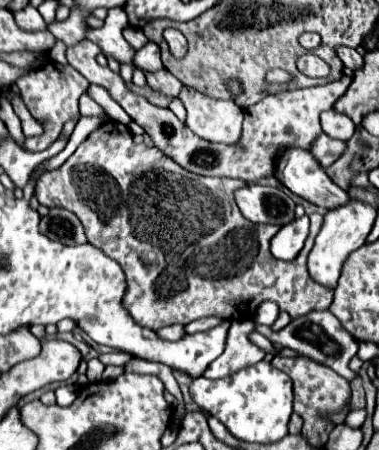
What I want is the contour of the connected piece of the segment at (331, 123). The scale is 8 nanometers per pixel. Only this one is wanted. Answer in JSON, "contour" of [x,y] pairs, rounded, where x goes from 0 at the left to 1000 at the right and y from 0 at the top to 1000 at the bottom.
{"contour":[[[865,244],[860,253],[850,253],[844,262],[850,271],[850,289],[871,302],[871,307],[892,307],[892,311],[923,311],[939,293],[939,280],[923,262],[881,249],[881,244]]]}

